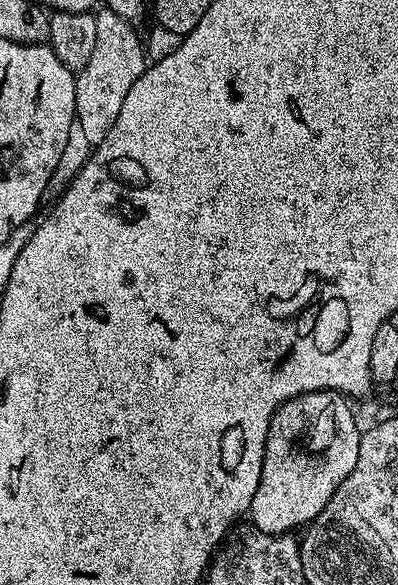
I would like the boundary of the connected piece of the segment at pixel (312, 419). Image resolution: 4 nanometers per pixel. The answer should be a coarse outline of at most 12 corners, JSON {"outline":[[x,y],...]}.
{"outline":[[340,392],[279,406],[247,513],[272,536],[312,524],[355,470]]}

